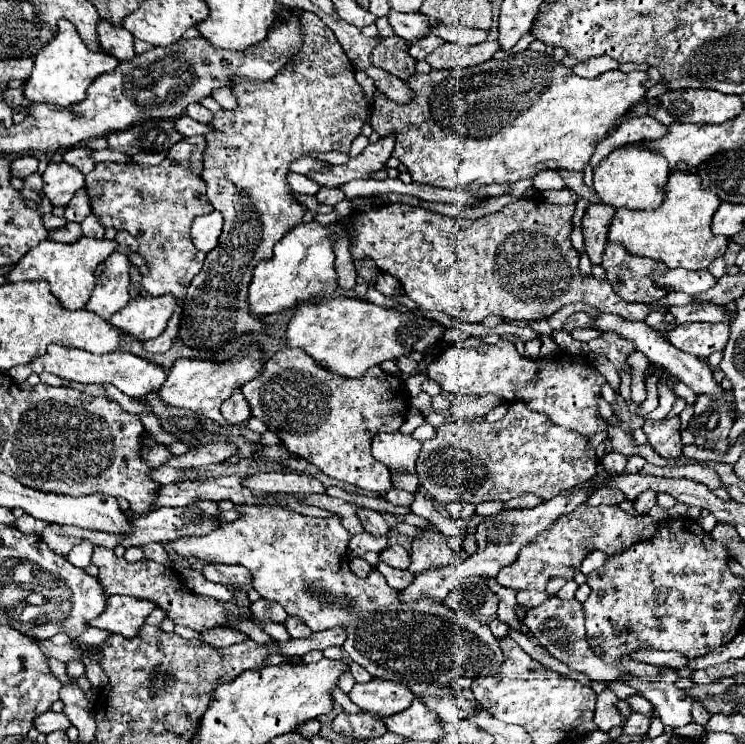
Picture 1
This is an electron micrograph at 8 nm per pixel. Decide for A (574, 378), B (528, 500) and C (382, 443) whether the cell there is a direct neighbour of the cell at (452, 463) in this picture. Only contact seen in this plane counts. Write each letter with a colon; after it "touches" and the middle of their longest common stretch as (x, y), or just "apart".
A: touches (549, 419)
B: touches (526, 492)
C: touches (417, 457)

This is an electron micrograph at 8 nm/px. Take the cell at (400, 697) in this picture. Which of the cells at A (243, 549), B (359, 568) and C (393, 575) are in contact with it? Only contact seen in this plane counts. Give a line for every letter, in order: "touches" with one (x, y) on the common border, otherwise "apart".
A: touches (389, 680)
B: apart
C: apart

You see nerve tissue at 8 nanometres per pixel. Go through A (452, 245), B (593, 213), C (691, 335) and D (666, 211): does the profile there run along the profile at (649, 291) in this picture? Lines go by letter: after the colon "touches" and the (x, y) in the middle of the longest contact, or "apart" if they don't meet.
A: touches (625, 299)
B: touches (603, 251)
C: apart
D: touches (638, 255)

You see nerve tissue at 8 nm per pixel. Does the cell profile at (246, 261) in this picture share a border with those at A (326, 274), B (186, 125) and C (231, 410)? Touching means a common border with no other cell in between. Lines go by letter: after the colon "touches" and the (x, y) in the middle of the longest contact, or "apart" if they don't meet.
A: touches (256, 266)
B: touches (211, 131)
C: apart

